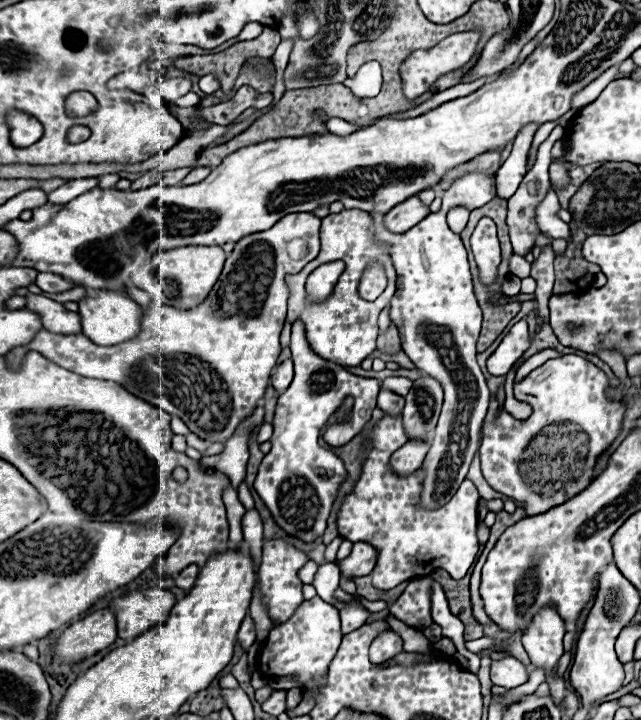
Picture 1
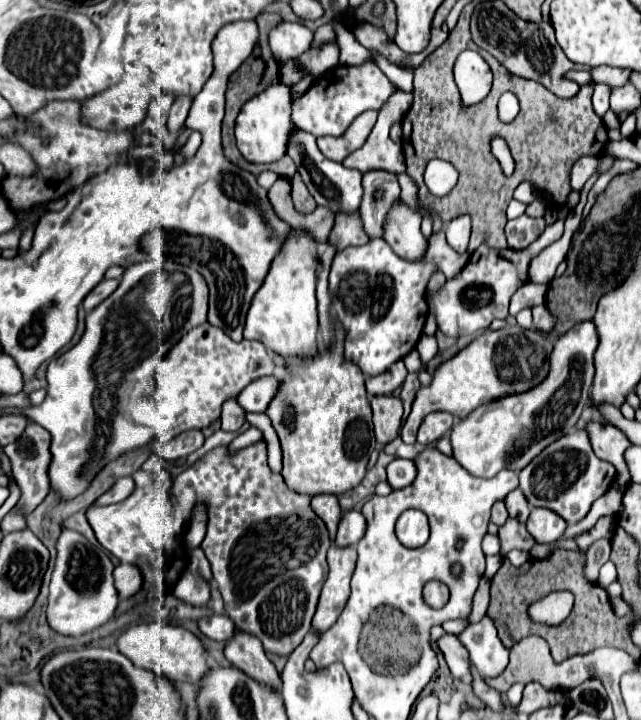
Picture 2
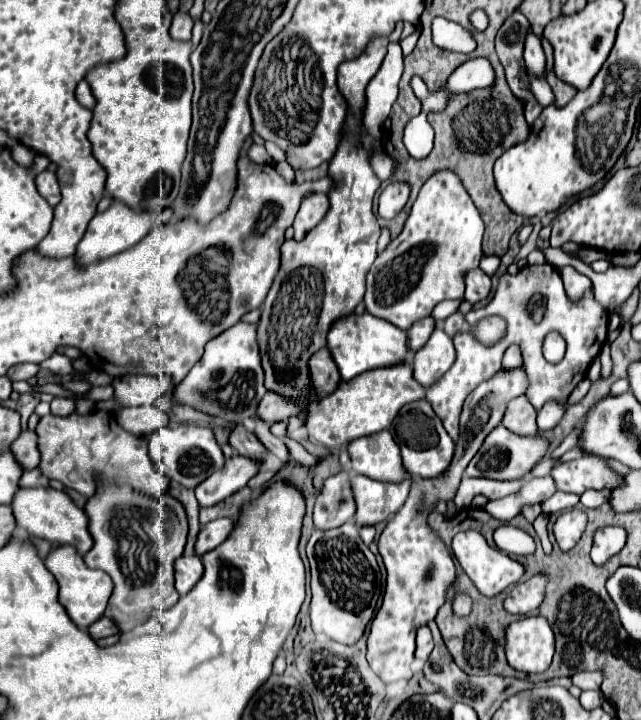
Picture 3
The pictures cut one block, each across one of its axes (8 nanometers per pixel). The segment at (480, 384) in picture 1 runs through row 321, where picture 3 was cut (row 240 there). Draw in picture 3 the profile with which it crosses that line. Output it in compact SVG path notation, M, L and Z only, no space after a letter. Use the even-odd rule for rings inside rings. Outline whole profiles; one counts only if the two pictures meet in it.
M454 172L432 174L404 224L404 230L378 254L368 272L366 312L408 330L416 320L432 314L434 306L448 298L464 296L464 272L478 268L482 258L484 222Z

